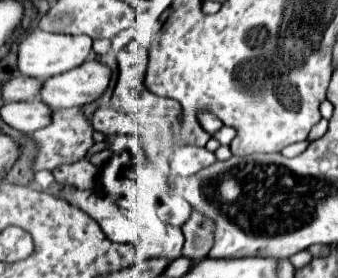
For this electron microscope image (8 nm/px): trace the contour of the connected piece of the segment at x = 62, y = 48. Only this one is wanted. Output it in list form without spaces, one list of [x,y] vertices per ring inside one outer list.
[[[34,29],[18,45],[18,69],[26,77],[46,81],[48,77],[66,73],[82,65],[92,55],[92,39],[88,35],[58,35]]]

